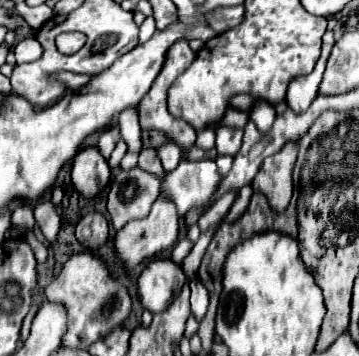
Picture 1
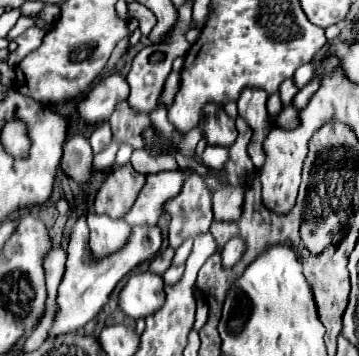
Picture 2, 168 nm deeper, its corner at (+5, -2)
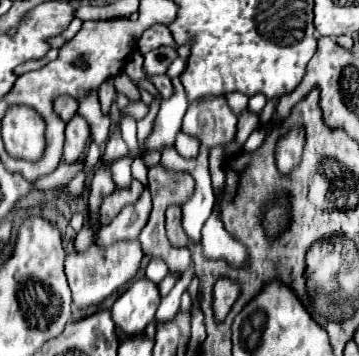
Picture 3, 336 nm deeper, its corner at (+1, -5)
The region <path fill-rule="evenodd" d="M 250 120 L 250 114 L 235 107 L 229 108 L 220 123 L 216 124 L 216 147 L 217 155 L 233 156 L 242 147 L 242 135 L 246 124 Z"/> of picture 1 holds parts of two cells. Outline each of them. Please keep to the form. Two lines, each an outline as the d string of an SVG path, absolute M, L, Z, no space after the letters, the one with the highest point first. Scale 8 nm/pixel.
M231 107L225 114L225 118L222 118L221 122L216 124L216 127L227 125L241 127L243 129L246 127L248 120L250 120L250 114L248 112Z
M225 125L216 127L215 131L215 150L217 150L217 155L230 155L234 157L242 147L244 129Z

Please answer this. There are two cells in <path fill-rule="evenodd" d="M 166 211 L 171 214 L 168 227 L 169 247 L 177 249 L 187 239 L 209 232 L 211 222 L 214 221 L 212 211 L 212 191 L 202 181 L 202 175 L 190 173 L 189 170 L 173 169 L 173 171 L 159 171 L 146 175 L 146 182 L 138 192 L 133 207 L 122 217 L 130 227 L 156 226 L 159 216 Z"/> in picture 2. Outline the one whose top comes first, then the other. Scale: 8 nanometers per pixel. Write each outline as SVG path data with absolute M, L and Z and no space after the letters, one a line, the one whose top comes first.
M173 169L146 175L146 182L138 192L133 207L122 217L130 227L156 226L164 205L181 192L189 170Z
M190 173L181 192L170 198L163 211L171 214L168 227L169 247L177 249L187 239L209 232L214 221L212 191L202 181L202 175Z

